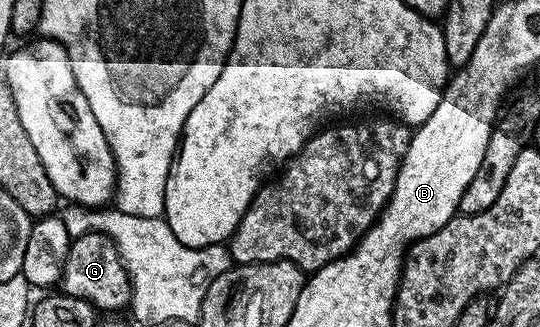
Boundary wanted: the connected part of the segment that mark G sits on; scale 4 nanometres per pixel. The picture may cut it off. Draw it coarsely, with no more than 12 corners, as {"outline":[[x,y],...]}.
{"outline":[[104,233],[72,238],[59,285],[101,311],[131,301]]}

